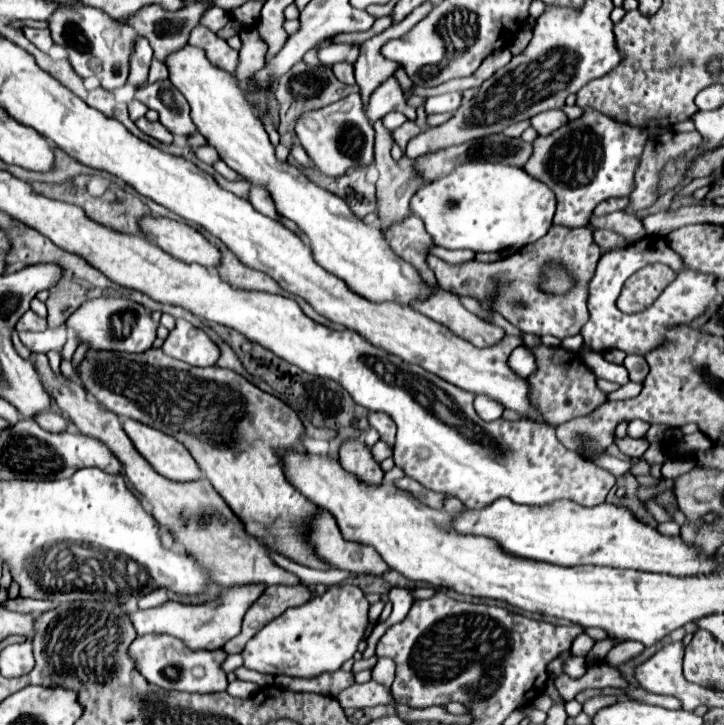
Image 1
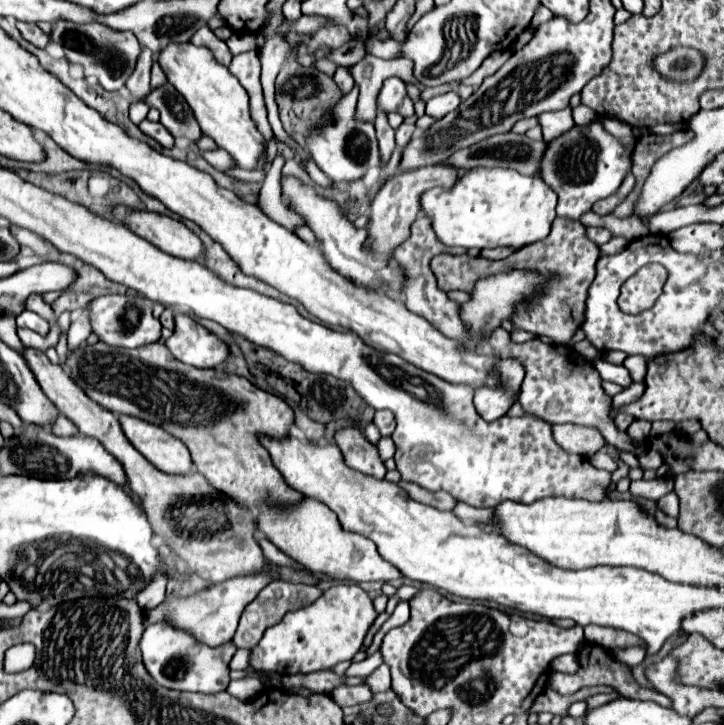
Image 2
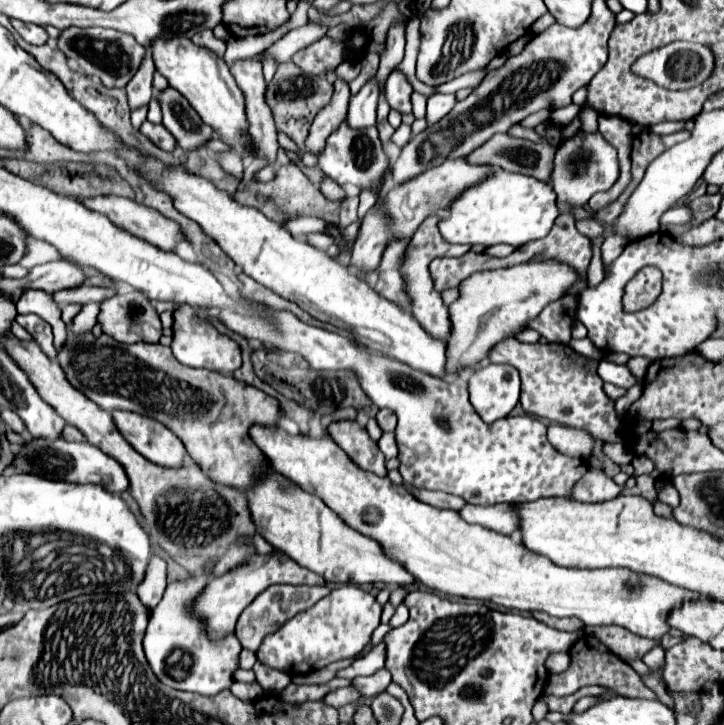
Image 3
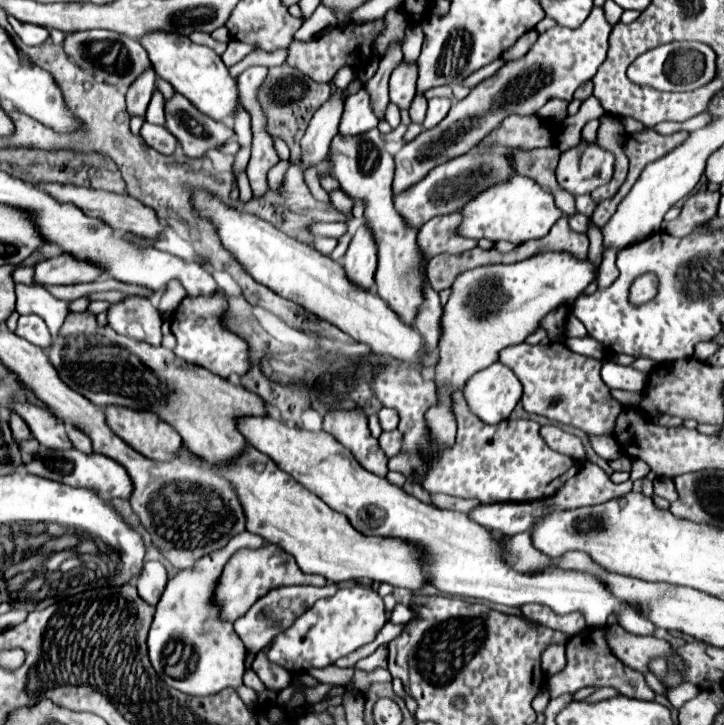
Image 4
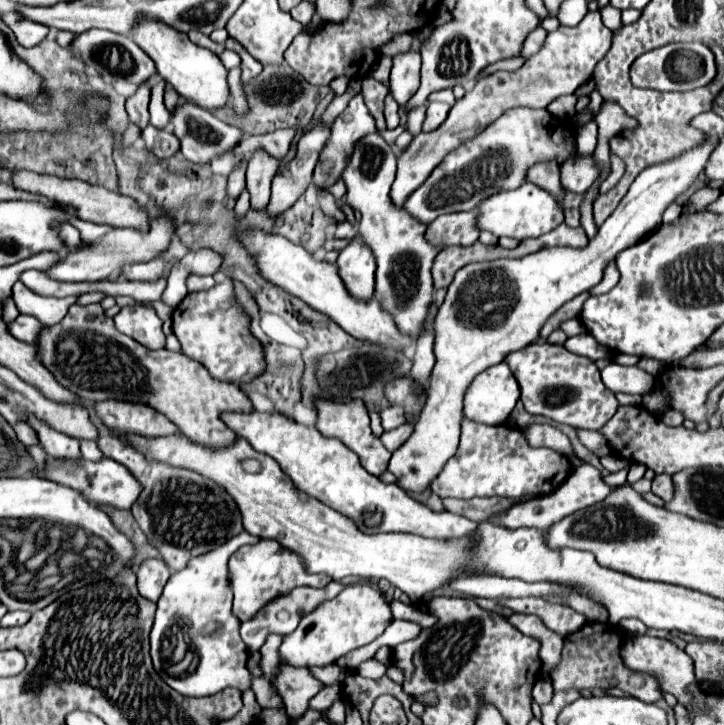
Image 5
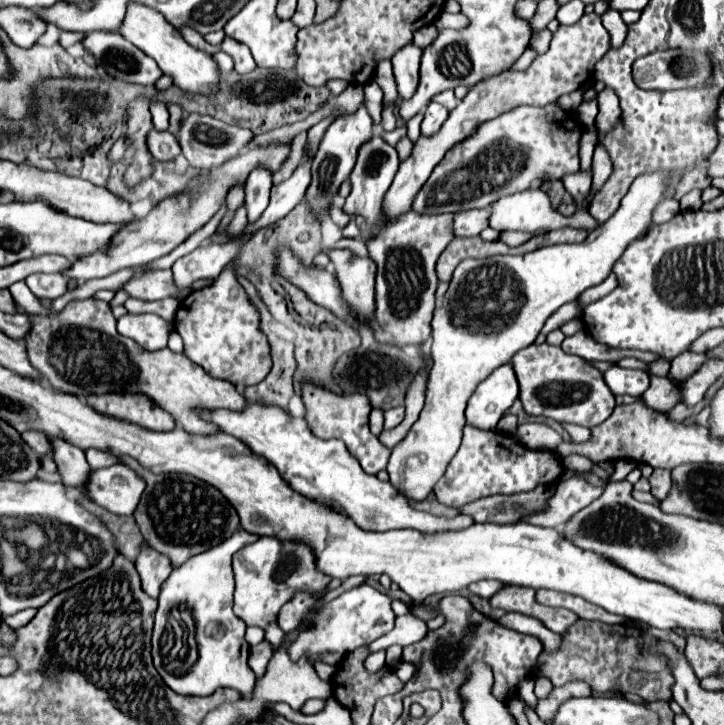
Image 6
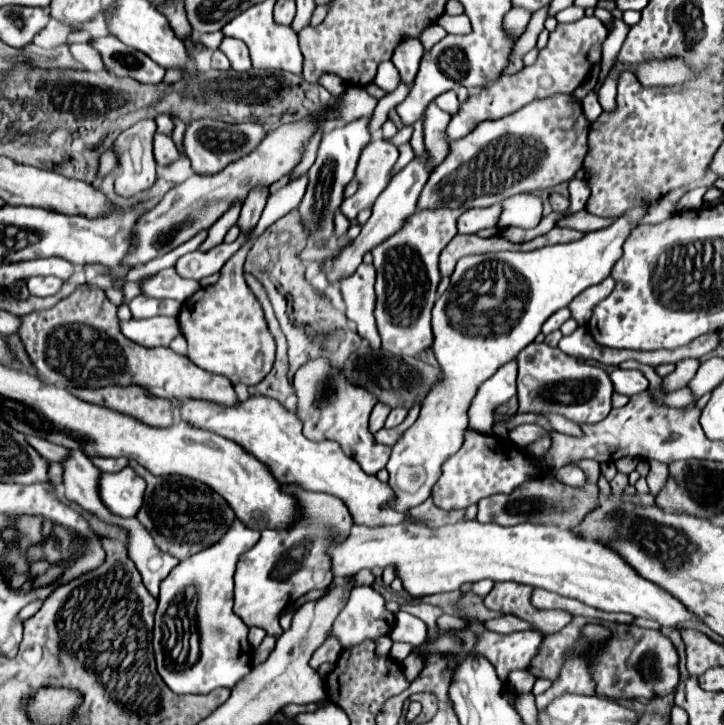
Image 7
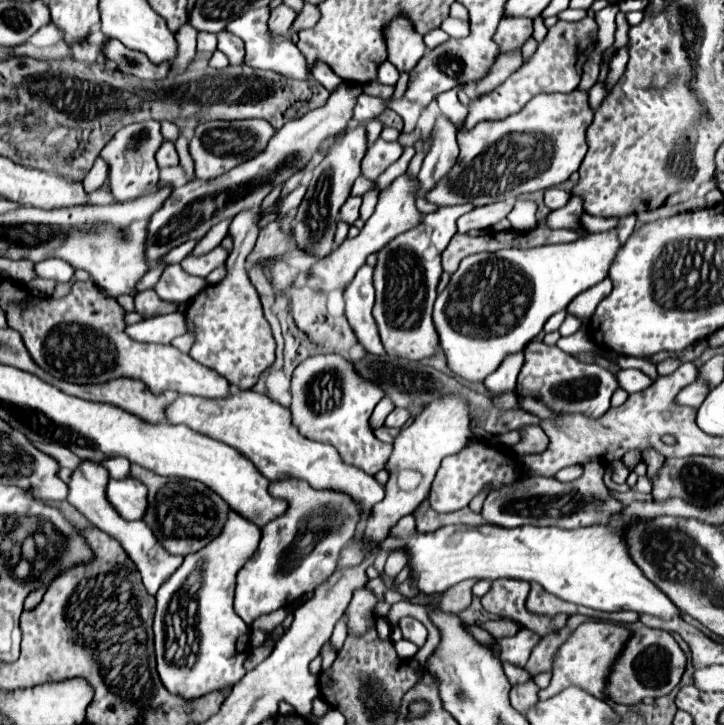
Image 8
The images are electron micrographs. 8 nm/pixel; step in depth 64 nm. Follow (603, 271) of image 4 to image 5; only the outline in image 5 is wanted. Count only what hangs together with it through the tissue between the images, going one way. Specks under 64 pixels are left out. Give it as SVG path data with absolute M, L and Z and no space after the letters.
M610 262L608 268L604 270L604 278L602 278L602 282L596 284L596 286L590 290L590 294L600 296L600 294L604 294L604 292L610 292L610 290L618 284L618 278L620 278L620 274L618 274L618 270L616 270L616 264Z

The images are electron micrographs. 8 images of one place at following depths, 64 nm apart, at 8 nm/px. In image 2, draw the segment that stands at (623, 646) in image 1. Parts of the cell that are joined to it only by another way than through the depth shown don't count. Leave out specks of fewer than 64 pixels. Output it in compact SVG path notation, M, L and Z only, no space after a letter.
M632 647L624 650L612 650L611 653L619 662L633 667L639 665L643 661L646 655L646 649Z

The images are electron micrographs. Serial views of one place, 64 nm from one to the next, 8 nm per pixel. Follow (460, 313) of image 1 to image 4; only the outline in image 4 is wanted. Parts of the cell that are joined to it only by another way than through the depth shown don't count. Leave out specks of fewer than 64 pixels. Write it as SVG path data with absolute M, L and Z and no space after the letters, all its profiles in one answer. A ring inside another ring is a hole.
M444 214L444 216L432 218L430 222L426 222L420 228L418 244L420 244L420 250L424 252L426 260L430 260L432 256L442 254L442 252L460 254L478 244L476 240L456 236L456 232L452 232L452 228L456 228L456 224L460 224L460 214ZM426 286L424 304L420 306L420 314L418 314L416 322L414 322L414 326L424 336L424 344L428 344L428 348L438 346L440 316L442 316L442 306L440 306L438 292L434 292L430 286ZM548 342L504 348L500 352L500 362L510 366L520 380L526 412L546 416L560 424L570 424L586 434L612 434L612 426L622 410L622 404L610 396L610 388L600 378L600 360L580 356L568 350L562 342Z

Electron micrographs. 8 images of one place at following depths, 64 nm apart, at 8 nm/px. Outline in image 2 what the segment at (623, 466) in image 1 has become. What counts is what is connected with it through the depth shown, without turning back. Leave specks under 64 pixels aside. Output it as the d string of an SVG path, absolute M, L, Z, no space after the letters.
M597 452L590 457L589 461L595 468L606 470L610 473L614 472L618 467L617 460L613 459L607 454L600 452Z

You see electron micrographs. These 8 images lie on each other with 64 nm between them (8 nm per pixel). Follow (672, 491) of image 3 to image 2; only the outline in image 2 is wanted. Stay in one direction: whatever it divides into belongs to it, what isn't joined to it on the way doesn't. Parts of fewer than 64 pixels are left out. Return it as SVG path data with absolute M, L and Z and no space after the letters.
M668 492L658 500L658 508L662 508L670 516L679 516L679 499L674 492Z

